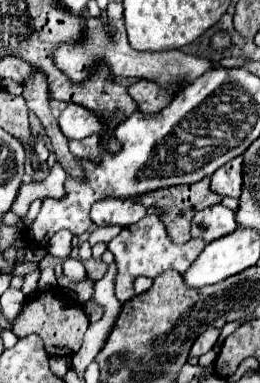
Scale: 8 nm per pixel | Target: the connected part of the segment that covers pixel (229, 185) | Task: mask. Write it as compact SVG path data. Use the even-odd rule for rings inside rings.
M242 158L230 160L230 164L224 164L218 172L212 176L210 190L220 196L232 196L240 198L242 188Z

